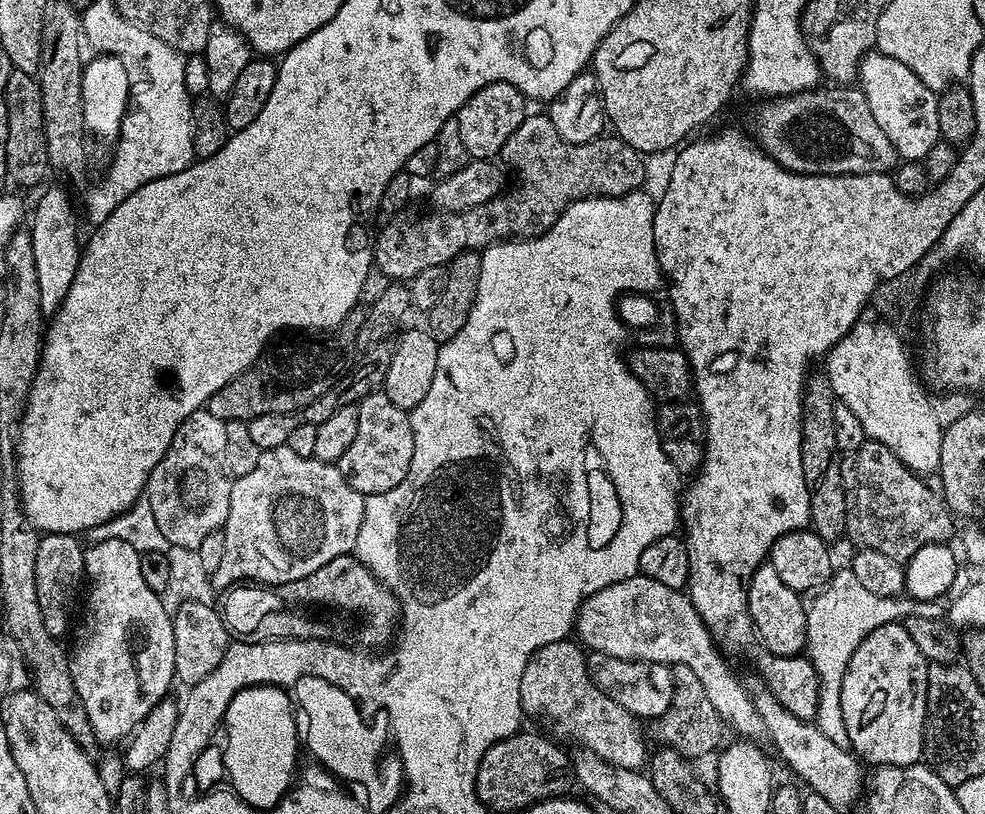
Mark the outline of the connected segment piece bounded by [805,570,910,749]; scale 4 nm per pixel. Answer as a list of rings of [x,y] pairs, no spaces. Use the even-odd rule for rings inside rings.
[[[849,570],[833,571],[832,579],[807,601],[805,607],[806,656],[812,661],[814,670],[818,674],[818,710],[814,723],[818,726],[818,730],[822,730],[822,734],[826,734],[826,738],[830,738],[830,742],[836,743],[837,746],[847,749],[852,747],[850,734],[846,734],[846,721],[842,718],[842,678],[846,678],[846,666],[850,666],[850,658],[854,658],[854,650],[858,650],[860,643],[874,630],[878,630],[878,626],[903,621],[909,615],[910,609],[907,603],[909,604],[909,601],[904,598],[879,597],[867,591]]]

